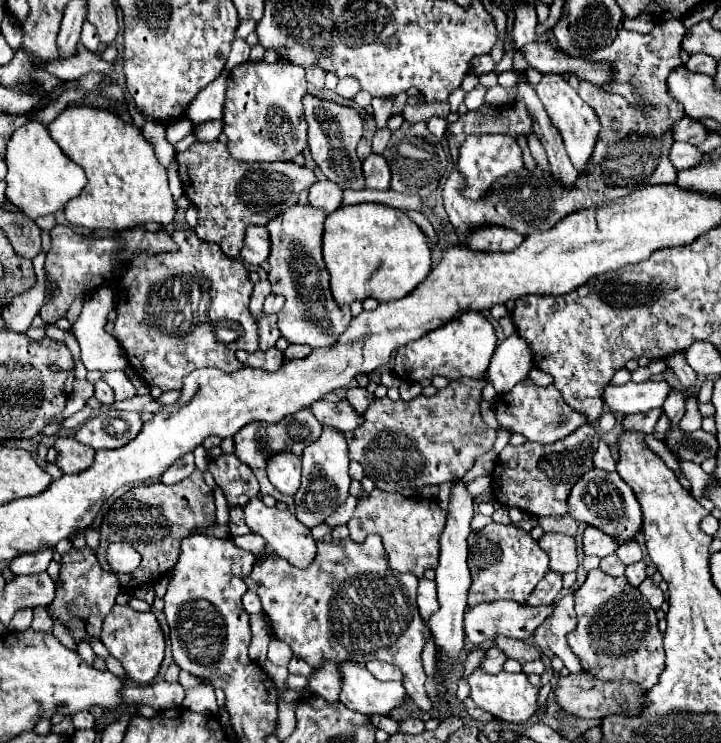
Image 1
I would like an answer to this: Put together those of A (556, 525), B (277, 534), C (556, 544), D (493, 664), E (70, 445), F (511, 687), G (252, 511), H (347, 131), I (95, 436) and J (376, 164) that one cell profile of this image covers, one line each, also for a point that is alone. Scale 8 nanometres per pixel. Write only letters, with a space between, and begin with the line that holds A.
A
B G
C
D
E
F
H
I
J

